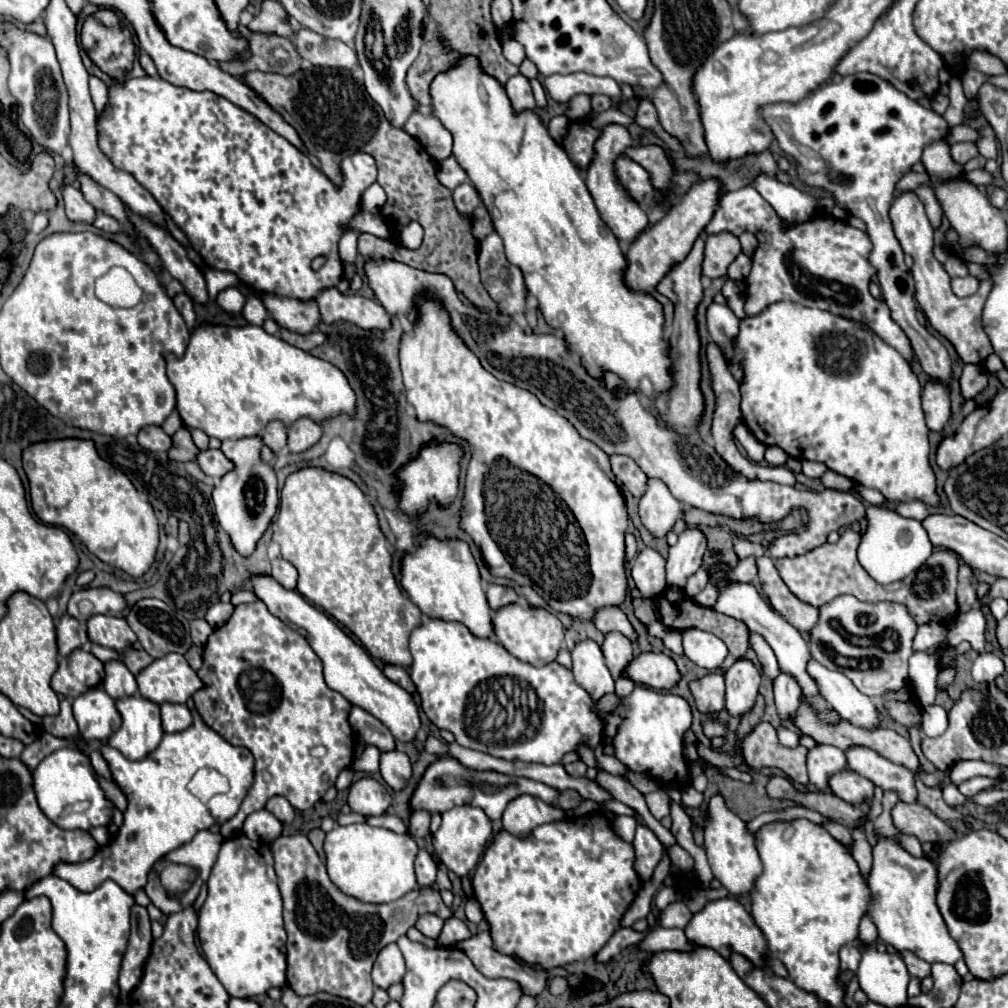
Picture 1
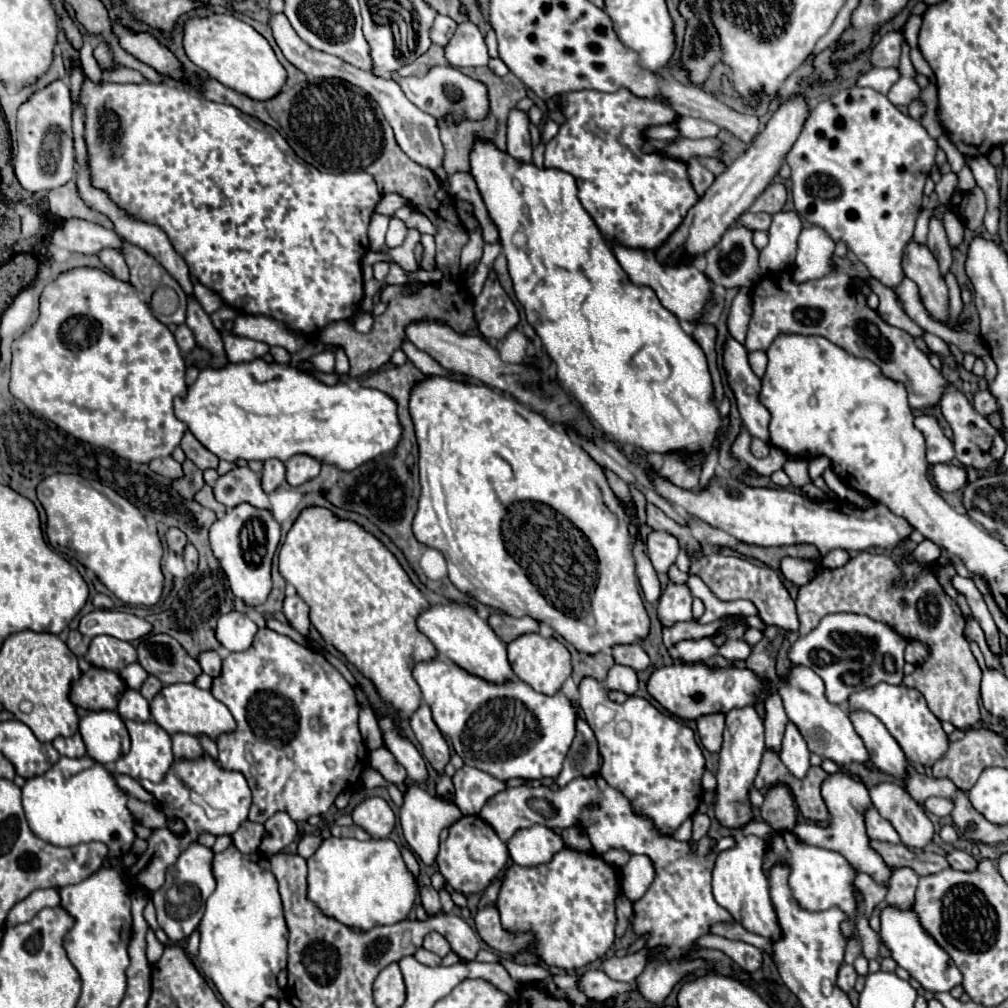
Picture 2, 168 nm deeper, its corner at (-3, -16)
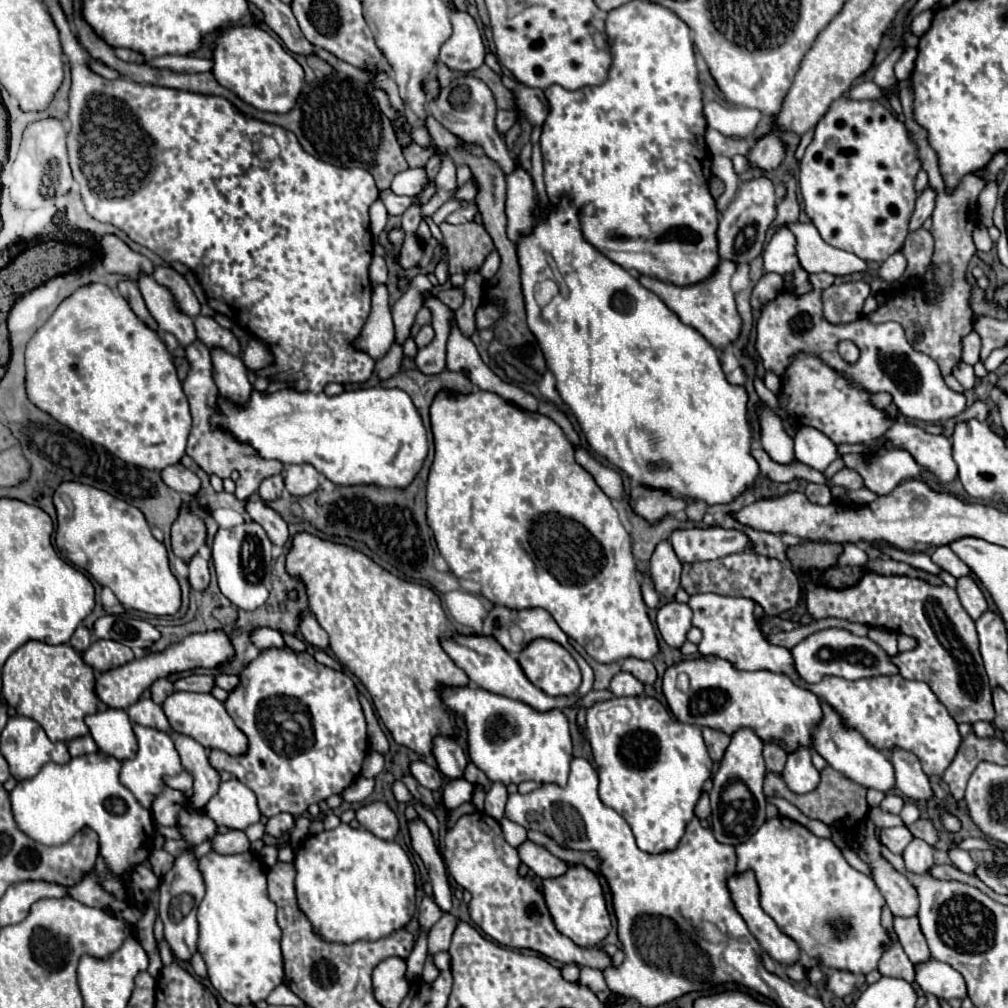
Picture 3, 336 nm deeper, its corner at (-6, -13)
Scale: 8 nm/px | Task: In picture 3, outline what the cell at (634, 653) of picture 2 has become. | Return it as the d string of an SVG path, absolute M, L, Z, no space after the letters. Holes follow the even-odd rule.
M627 657L623 661L623 671L629 671L631 675L635 675L643 685L653 685L655 679L657 679L657 671L653 667L651 661L641 661L641 659L633 659L633 657Z

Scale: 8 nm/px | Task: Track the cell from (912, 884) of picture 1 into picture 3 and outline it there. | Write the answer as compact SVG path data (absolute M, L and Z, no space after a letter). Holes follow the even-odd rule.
M937 959L915 965L915 981L925 993L933 993L945 1001L967 997L963 975Z

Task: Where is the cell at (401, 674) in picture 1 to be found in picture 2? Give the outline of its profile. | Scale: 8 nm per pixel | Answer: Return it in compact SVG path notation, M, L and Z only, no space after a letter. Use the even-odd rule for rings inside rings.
M420 704L416 712L412 712L412 716L408 718L408 724L416 736L416 740L422 746L422 754L424 758L436 768L436 772L444 772L442 768L448 764L450 760L450 748L444 740L444 736L440 734L440 730L436 728L430 708L428 704Z

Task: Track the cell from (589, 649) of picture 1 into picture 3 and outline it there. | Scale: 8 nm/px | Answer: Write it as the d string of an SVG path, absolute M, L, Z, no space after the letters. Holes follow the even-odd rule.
M621 697L595 703L587 709L587 737L599 775L601 801L621 813L641 851L653 855L673 851L679 845L687 823L693 819L693 809L703 791L703 783L713 771L713 761L703 743L701 729L671 719L667 709L653 697Z

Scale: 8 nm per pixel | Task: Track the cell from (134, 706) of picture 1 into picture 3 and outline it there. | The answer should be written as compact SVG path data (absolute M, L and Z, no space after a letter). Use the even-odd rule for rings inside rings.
M133 725L133 731L135 731L135 737L137 737L139 749L137 749L135 759L123 761L123 765L121 765L121 783L137 797L137 801L143 807L151 807L153 799L165 787L165 777L181 773L183 765L179 761L179 753L173 745L173 739L167 733L151 729L151 727L143 727L143 725Z

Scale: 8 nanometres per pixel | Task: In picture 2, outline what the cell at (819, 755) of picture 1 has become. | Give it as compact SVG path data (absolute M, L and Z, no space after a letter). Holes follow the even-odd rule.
M836 772L836 774L828 774L828 778L822 782L822 798L826 802L826 808L830 812L830 826L822 828L822 826L796 826L794 834L812 846L820 846L826 850L834 850L838 854L842 854L856 870L860 872L868 872L874 876L876 882L888 882L890 878L890 868L884 864L884 860L868 846L870 838L864 830L864 820L862 814L864 810L870 806L870 796L868 790L862 782L854 780L850 774L844 772Z

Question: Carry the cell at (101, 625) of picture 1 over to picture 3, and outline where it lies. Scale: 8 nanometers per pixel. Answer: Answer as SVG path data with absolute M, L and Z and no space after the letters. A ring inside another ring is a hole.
M99 639L91 643L91 647L83 653L83 661L95 671L109 671L133 661L133 651L117 641Z

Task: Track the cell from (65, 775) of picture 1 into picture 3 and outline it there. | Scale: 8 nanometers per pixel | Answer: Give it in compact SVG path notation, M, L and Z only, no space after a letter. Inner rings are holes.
M105 753L73 757L67 765L47 763L35 777L19 781L9 793L11 813L17 827L41 845L63 845L85 825L99 835L101 855L107 865L123 875L131 867L149 859L153 849L155 821L149 809L137 805L137 799L119 781L121 763Z

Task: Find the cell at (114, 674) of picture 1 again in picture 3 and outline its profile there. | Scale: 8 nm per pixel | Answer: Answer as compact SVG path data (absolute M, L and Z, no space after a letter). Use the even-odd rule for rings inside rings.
M151 699L137 701L135 705L131 705L127 709L127 713L129 713L131 721L135 721L135 723L139 723L143 727L153 727L153 729L159 729L159 731L169 733L169 735L173 733L163 709L157 703L153 703Z

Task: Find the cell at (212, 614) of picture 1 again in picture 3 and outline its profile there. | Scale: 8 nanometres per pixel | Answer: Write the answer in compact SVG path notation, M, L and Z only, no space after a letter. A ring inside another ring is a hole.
M257 629L257 631L253 631L251 641L253 641L255 647L259 647L263 651L265 649L273 649L273 647L277 647L277 649L285 647L285 641L283 641L281 633L277 633L273 629Z

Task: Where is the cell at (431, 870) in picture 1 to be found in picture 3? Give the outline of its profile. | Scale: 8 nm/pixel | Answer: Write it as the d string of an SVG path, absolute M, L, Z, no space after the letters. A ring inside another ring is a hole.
M423 897L421 905L419 905L419 915L417 915L417 923L419 923L419 929L425 929L429 931L439 919L441 919L441 909L435 905L435 901L431 897Z

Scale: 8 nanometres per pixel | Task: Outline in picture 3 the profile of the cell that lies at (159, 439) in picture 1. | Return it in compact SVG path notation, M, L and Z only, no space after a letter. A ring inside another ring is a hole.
M181 463L171 465L171 467L165 467L165 469L161 471L161 477L163 477L163 481L165 481L173 491L177 491L177 493L185 493L185 495L195 497L195 495L199 493L199 489L201 489L199 477L197 477L191 469L183 467Z

